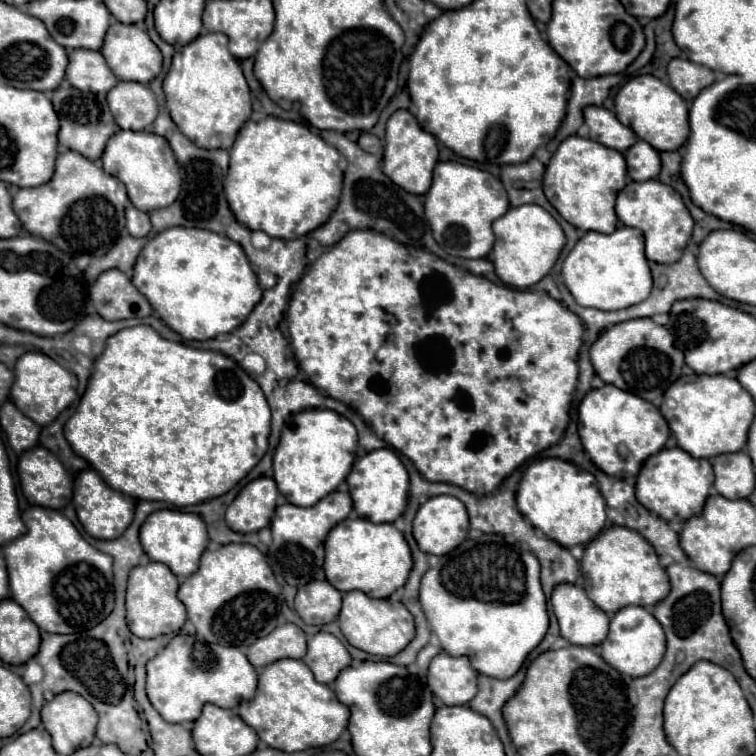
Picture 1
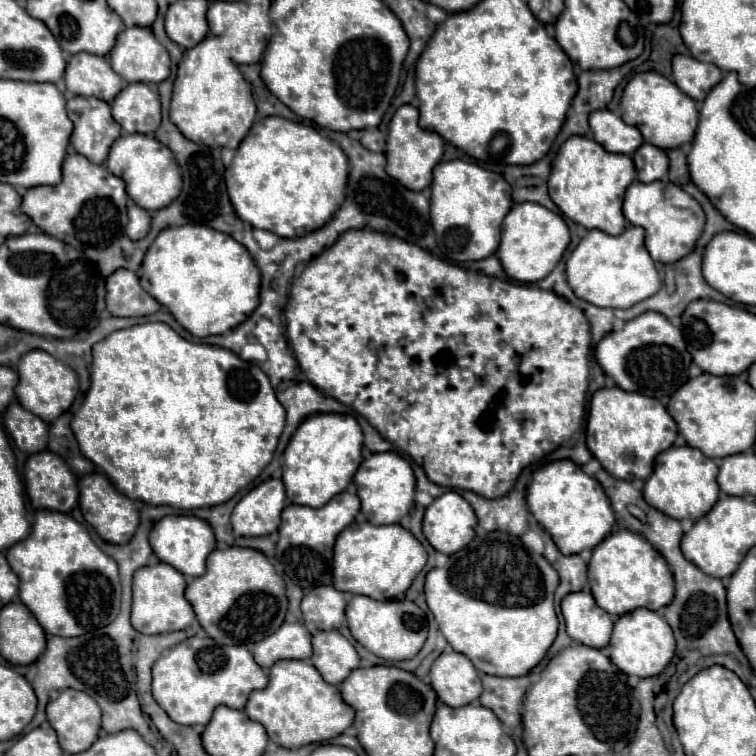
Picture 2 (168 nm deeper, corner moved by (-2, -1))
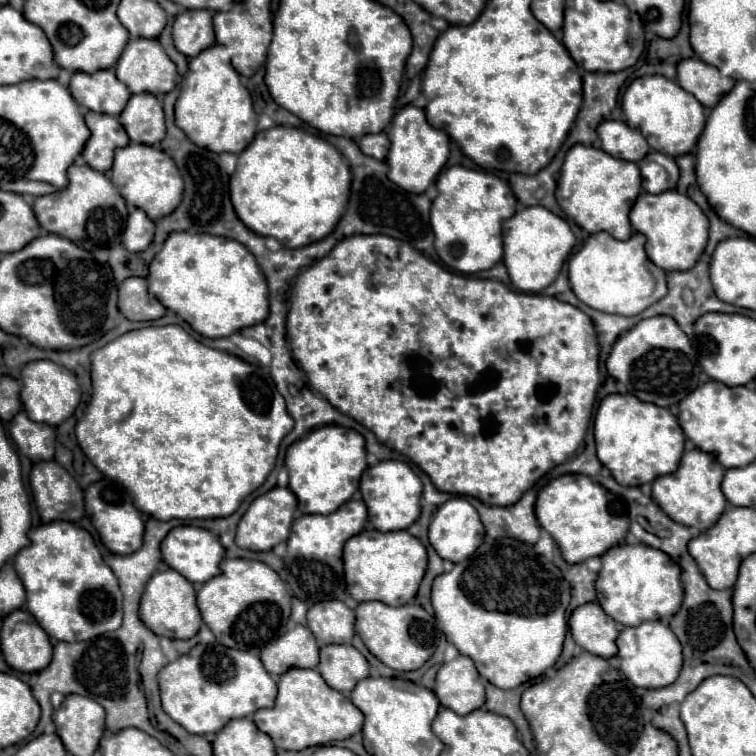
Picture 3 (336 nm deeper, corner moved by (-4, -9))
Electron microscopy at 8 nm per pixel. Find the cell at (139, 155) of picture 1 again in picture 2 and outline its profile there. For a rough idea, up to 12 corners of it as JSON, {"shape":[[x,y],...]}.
{"shape":[[121,135],[107,169],[143,209],[167,207],[183,181],[153,135]]}

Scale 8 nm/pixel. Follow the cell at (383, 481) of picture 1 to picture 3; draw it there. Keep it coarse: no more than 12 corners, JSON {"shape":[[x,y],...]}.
{"shape":[[405,461],[361,477],[369,521],[407,529],[421,513],[421,479]]}

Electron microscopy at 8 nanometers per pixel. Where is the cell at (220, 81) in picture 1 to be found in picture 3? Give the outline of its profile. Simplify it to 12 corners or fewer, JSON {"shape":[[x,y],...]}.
{"shape":[[223,45],[189,61],[175,123],[213,153],[257,131]]}

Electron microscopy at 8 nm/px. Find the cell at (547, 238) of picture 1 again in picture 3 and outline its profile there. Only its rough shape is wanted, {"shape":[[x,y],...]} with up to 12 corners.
{"shape":[[545,207],[503,223],[511,283],[539,293],[573,245],[569,223]]}

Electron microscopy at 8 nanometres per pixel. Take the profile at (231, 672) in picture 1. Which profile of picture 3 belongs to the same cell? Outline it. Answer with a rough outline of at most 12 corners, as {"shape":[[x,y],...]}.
{"shape":[[195,645],[159,673],[195,735],[273,707],[259,651]]}

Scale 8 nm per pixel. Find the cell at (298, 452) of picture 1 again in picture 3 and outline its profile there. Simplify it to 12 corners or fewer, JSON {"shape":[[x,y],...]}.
{"shape":[[337,425],[287,449],[303,513],[329,515],[367,469],[365,439]]}

